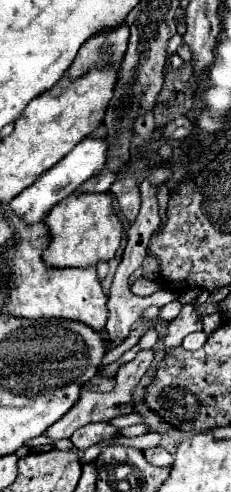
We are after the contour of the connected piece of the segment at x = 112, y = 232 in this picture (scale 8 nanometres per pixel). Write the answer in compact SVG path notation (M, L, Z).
M102 192L100 194L70 194L66 200L56 204L52 208L52 212L48 212L44 222L48 226L50 244L42 252L42 260L44 260L46 266L52 266L52 268L92 268L98 262L112 260L118 246L120 246L122 224L120 224L120 220L116 218L116 214L112 210L110 194L102 194Z

